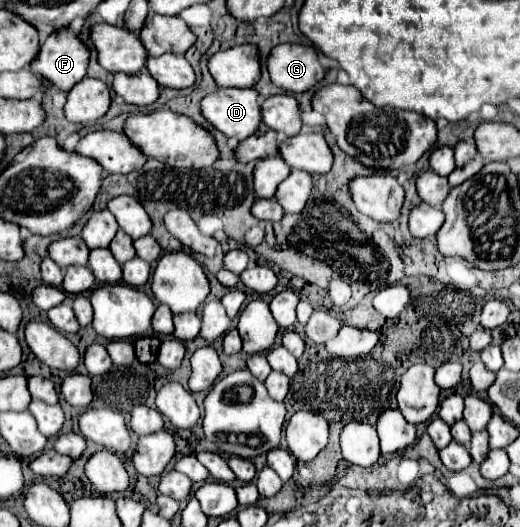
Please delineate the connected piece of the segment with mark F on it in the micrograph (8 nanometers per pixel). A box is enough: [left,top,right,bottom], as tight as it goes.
[32,27,90,91]

